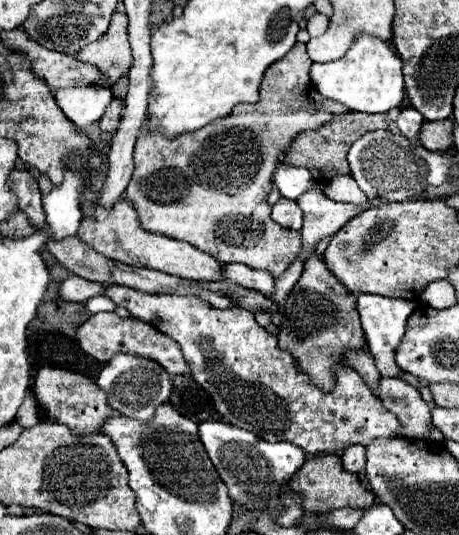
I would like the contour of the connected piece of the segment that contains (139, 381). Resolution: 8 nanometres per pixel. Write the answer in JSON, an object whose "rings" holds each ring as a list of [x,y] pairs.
{"rings":[[[119,352],[103,366],[97,384],[107,392],[107,400],[113,410],[139,420],[151,420],[155,408],[167,402],[171,392],[171,376],[165,372],[165,368],[161,368],[155,360],[145,356],[131,356],[127,352]]]}

